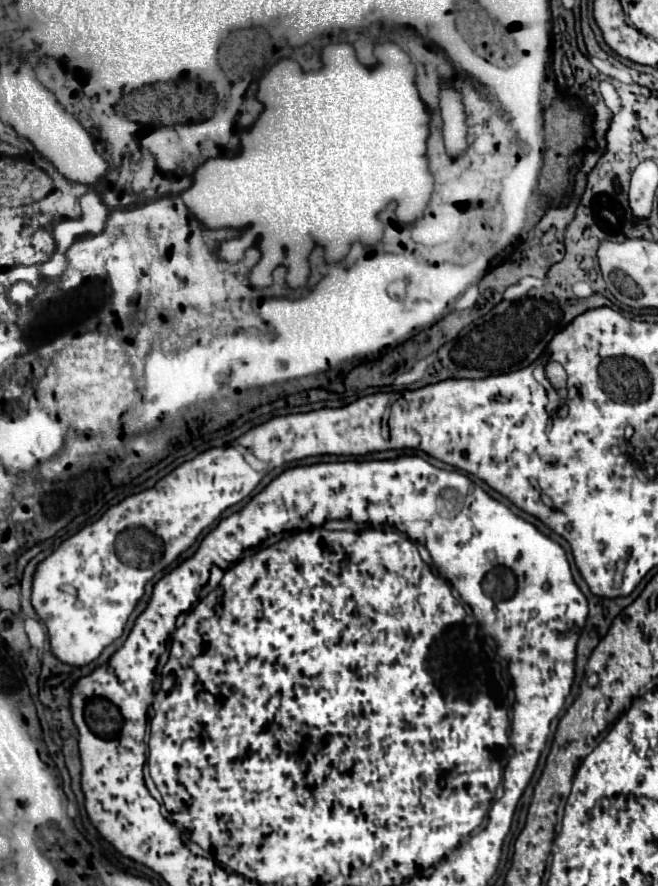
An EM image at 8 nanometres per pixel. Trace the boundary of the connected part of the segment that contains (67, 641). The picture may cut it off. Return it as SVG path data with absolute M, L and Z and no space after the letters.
M233 446L211 448L197 458L183 462L153 488L133 494L111 506L97 522L61 542L53 554L37 564L31 586L31 604L47 626L53 654L71 666L85 666L95 660L105 646L123 634L123 626L137 600L143 596L143 586L147 580L169 566L181 552L185 552L197 540L197 536L221 516L223 510L249 496L263 476L265 472L251 470L241 452Z

